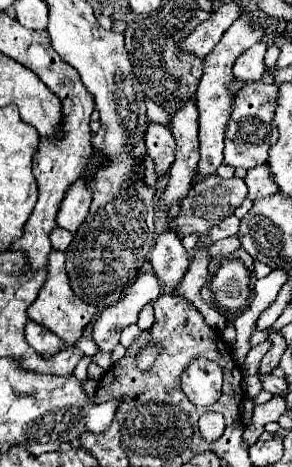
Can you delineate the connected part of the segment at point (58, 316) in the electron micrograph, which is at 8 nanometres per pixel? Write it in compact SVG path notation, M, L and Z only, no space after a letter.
M52 250L50 258L48 258L48 278L46 278L36 302L28 308L28 318L46 326L66 346L74 346L78 342L78 338L82 336L86 324L92 322L94 316L96 316L96 306L90 306L90 304L82 302L78 296L74 296L74 292L68 284L68 276L66 276L66 270L64 270L64 252Z

